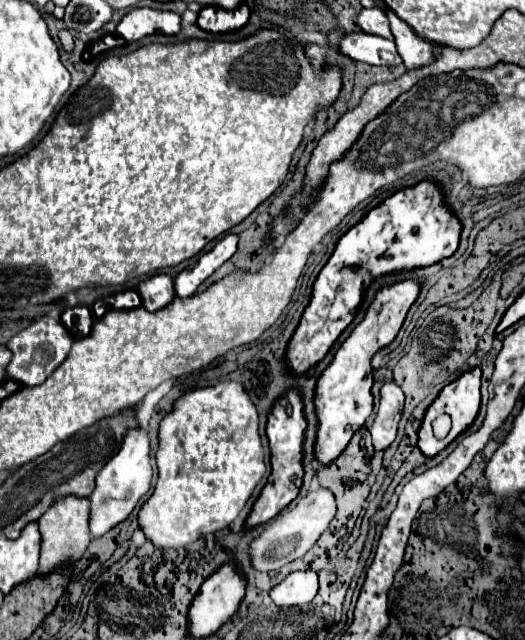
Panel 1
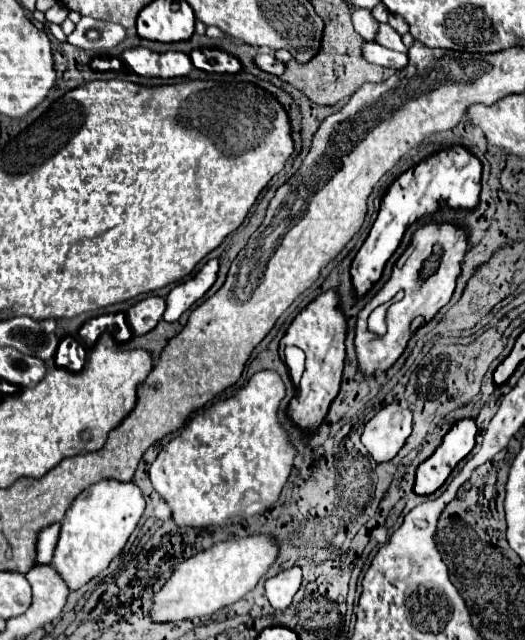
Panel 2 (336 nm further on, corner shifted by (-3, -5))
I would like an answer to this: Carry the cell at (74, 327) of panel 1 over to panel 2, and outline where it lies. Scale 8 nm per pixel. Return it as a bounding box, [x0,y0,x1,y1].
[55,337,87,371]

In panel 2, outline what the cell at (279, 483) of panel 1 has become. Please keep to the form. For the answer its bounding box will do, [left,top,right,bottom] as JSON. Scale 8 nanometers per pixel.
[279,289,347,433]

